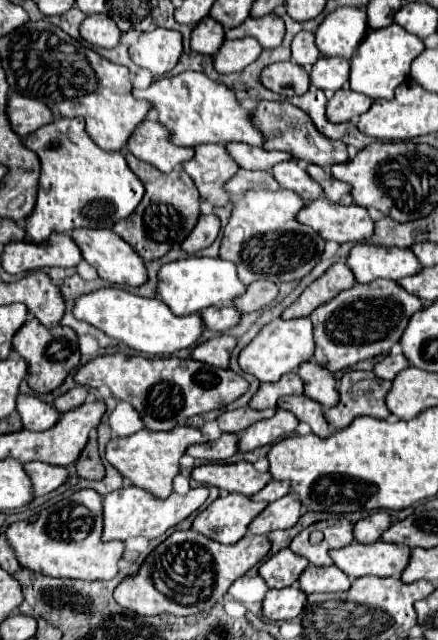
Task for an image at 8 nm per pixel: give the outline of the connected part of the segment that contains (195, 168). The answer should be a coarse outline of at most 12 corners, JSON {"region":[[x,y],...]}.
{"region":[[224,145],[194,147],[182,169],[202,197],[226,205],[222,183],[238,171]]}

